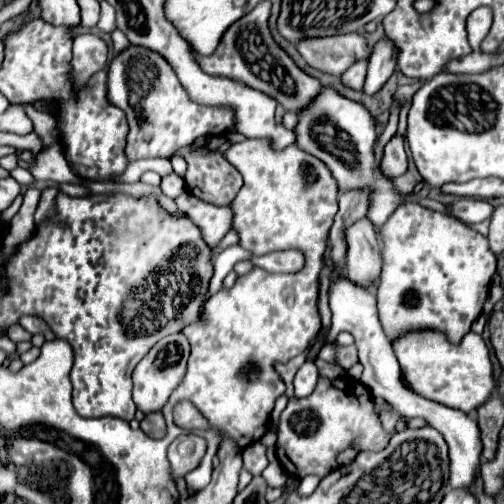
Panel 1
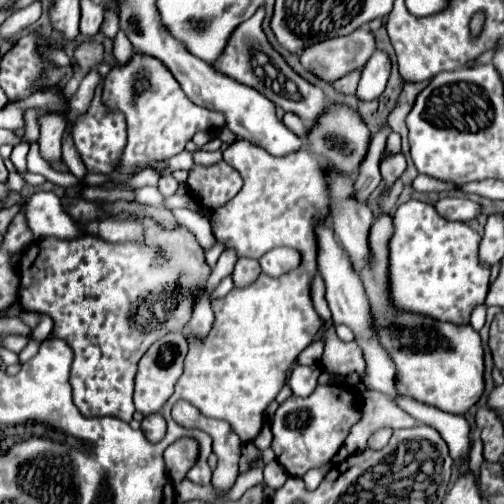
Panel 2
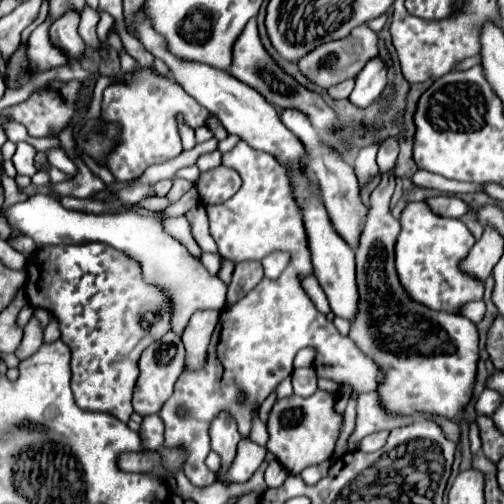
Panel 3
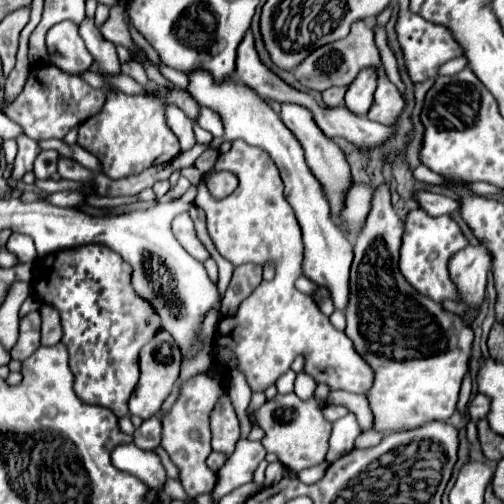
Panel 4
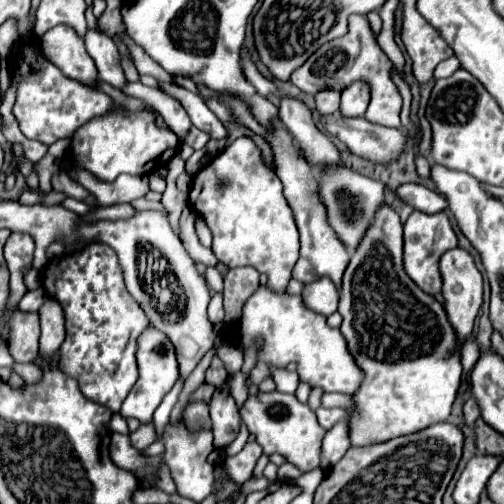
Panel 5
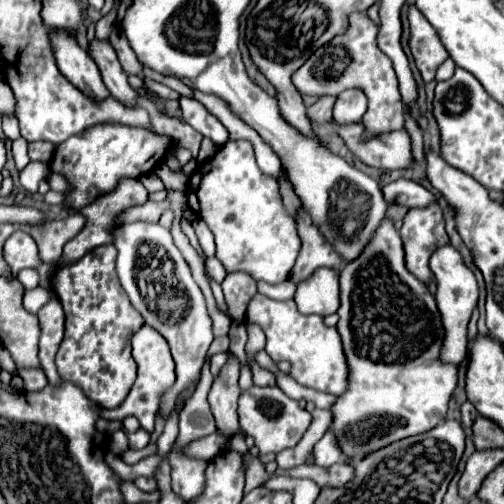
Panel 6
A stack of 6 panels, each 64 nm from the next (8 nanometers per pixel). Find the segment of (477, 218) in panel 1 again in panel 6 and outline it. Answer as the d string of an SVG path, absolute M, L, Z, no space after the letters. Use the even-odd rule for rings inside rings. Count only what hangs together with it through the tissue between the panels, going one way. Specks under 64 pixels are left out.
M404 178L384 186L382 192L384 192L386 202L396 202L396 204L402 204L408 208L424 208L424 206L436 202L436 196L430 190L426 190L418 182L404 180Z

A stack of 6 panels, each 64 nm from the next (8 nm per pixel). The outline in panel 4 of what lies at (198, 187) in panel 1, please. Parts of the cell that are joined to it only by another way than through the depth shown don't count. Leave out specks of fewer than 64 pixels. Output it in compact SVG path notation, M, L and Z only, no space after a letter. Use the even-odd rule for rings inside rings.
M212 172L208 178L206 178L206 188L208 192L214 196L214 198L226 198L230 196L236 188L238 188L238 178L232 174L232 172Z

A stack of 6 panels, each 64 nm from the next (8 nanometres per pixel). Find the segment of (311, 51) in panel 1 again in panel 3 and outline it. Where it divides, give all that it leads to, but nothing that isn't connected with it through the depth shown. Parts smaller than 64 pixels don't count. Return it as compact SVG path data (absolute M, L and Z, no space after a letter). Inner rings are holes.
M362 24L352 30L352 36L336 40L336 42L326 42L308 52L308 56L302 56L298 60L298 66L304 76L308 76L312 82L316 82L322 88L330 88L348 76L356 76L368 60L372 60L378 54L378 36L368 28L368 24Z

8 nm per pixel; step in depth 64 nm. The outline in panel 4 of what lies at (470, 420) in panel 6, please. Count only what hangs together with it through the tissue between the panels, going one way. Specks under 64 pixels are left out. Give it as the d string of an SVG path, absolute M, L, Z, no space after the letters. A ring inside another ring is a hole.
M476 394L474 400L470 402L470 418L472 418L472 420L486 418L488 410L490 410L490 400L488 400L488 396L484 396L484 394Z

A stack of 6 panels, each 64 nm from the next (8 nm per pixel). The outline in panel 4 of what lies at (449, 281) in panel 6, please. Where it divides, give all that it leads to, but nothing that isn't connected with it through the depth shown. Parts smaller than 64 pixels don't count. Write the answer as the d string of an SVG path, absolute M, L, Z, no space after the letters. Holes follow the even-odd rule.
M484 244L468 246L452 256L448 270L462 294L462 302L480 304L484 300L484 286L490 268L492 254L488 254Z

